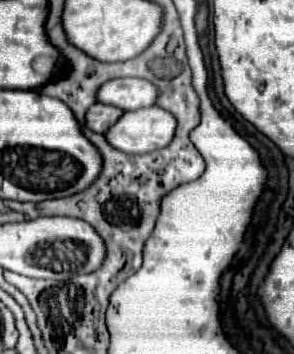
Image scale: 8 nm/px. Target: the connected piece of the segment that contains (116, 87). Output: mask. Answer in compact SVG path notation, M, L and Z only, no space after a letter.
M137 77L127 79L113 79L99 89L99 101L107 105L121 107L123 111L133 111L141 107L151 107L157 103L159 89L147 81Z

